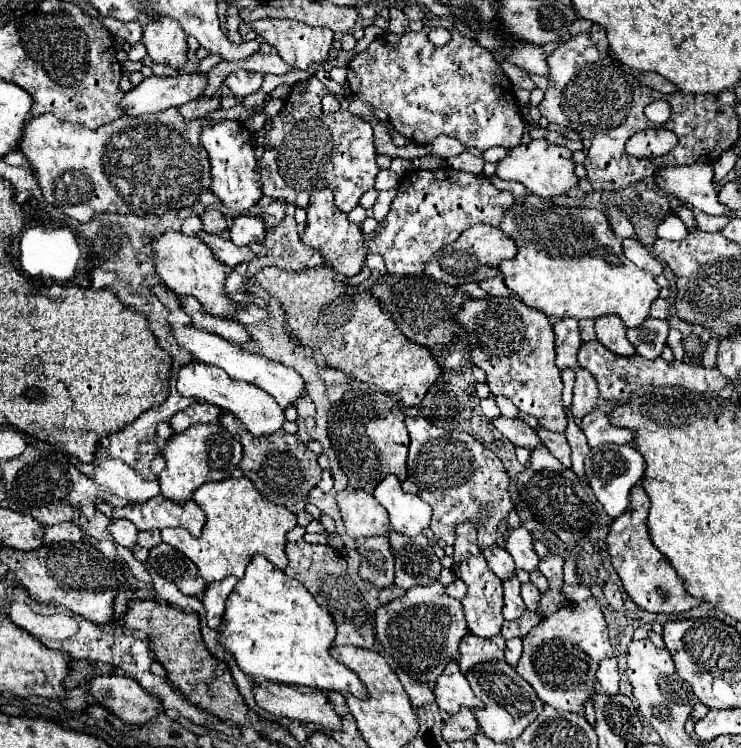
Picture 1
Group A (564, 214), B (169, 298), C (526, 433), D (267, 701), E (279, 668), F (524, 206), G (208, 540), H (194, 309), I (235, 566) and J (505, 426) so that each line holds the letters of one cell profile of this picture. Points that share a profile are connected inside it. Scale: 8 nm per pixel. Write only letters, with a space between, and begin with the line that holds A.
A F
B
C J
D
E
G I
H

